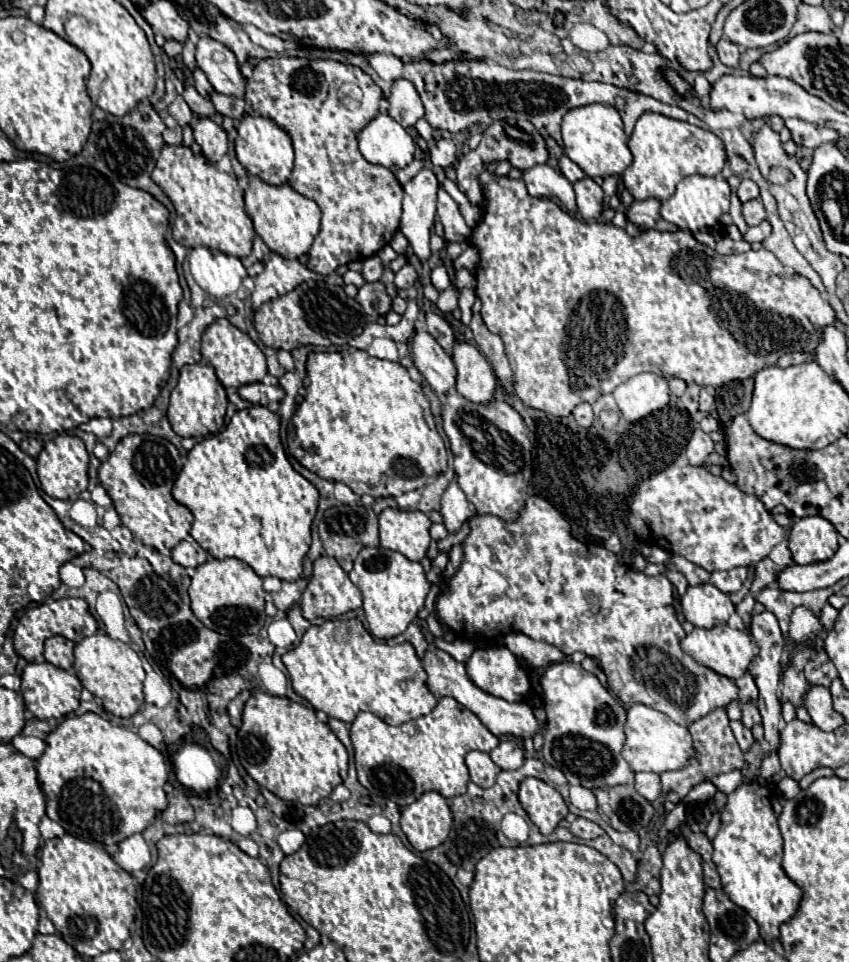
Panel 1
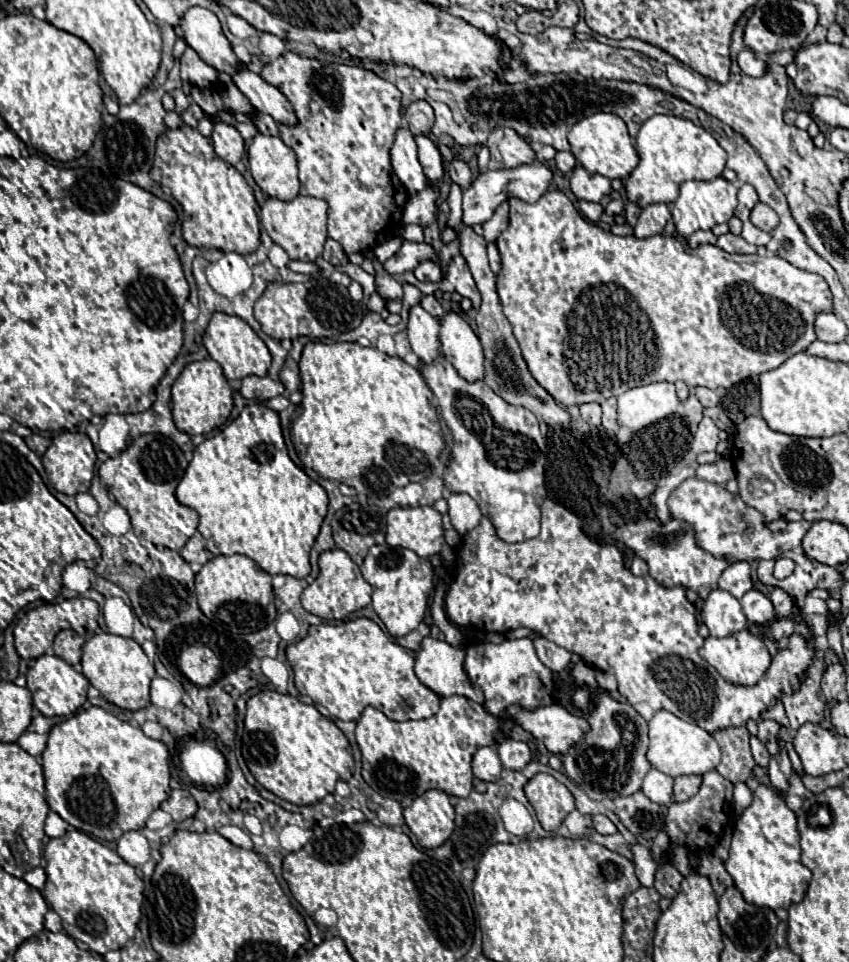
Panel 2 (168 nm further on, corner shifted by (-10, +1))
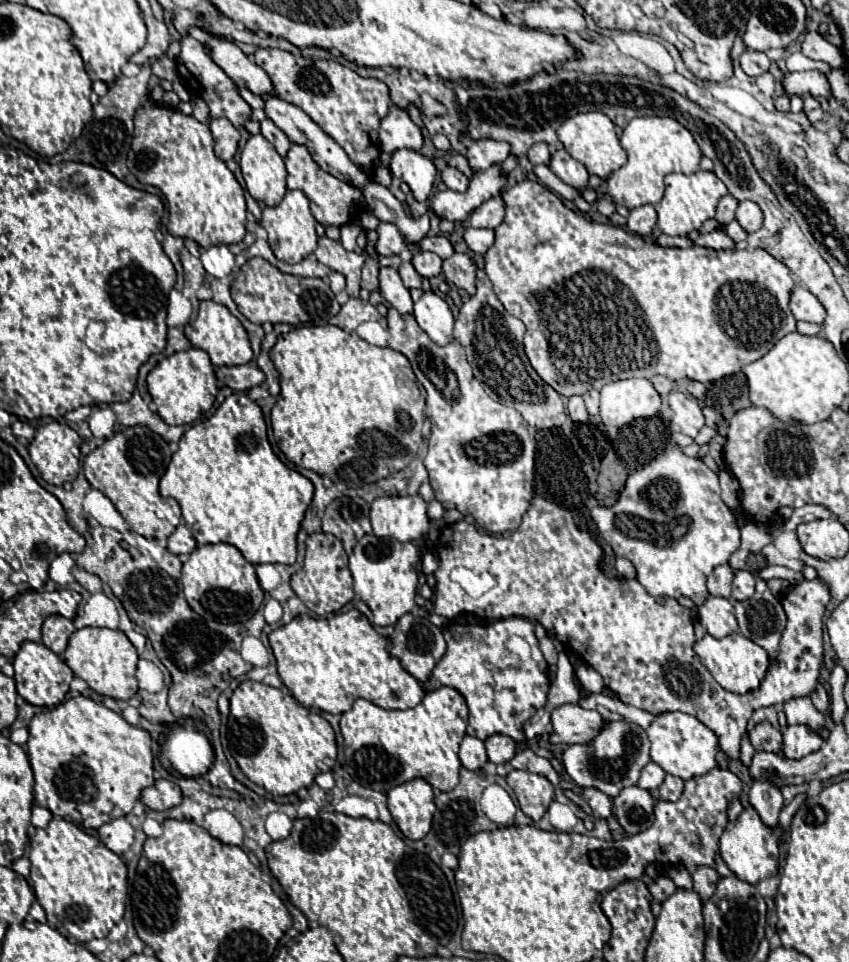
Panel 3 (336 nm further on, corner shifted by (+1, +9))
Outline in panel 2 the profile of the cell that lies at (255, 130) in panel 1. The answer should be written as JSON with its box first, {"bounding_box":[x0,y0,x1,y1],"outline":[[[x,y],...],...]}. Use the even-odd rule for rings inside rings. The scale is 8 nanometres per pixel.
{"bounding_box":[247,134,299,200],"outline":[[[255,134],[247,156],[255,182],[271,198],[293,200],[299,194],[297,156],[279,136]]]}

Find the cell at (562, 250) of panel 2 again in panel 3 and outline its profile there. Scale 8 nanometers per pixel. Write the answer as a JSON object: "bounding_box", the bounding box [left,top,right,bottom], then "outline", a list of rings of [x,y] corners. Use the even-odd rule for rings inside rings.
{"bounding_box":[484,180,796,396],"outline":[[[524,180],[512,186],[502,194],[504,206],[506,206],[506,218],[504,222],[496,228],[496,242],[492,248],[486,252],[484,258],[484,270],[488,278],[494,284],[494,292],[498,300],[504,304],[504,308],[520,318],[526,326],[526,336],[524,336],[524,348],[530,358],[532,368],[540,374],[540,378],[550,384],[558,394],[562,396],[574,396],[574,394],[584,394],[586,390],[600,390],[602,386],[622,380],[622,378],[652,378],[656,374],[662,374],[670,380],[682,380],[690,378],[696,382],[714,382],[724,376],[740,372],[746,364],[762,358],[784,334],[796,330],[796,320],[792,318],[792,312],[788,310],[788,298],[790,290],[794,286],[790,270],[776,258],[772,258],[766,250],[726,250],[726,252],[716,252],[712,248],[698,248],[692,246],[688,250],[680,248],[662,248],[656,246],[654,242],[646,242],[638,234],[630,234],[618,226],[612,224],[596,224],[586,220],[580,212],[570,210],[564,206],[564,202],[544,188],[538,182]]]}

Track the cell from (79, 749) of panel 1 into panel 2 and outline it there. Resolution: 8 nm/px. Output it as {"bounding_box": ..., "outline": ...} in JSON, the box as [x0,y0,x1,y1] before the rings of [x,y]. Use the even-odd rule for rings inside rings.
{"bounding_box":[41,706,171,840],"outline":[[[97,706],[79,710],[73,718],[53,726],[47,748],[41,754],[41,764],[45,772],[49,808],[77,830],[83,830],[97,840],[119,840],[129,830],[141,830],[151,812],[157,810],[171,794],[167,746],[159,740],[147,738],[137,724],[123,722]]]}

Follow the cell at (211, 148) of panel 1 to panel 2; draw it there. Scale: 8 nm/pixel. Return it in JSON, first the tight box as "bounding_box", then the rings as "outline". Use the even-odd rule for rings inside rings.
{"bounding_box":[211,122,245,166],"outline":[[[215,122],[211,140],[213,140],[213,148],[215,148],[217,156],[223,158],[225,162],[235,166],[243,158],[245,142],[243,142],[241,134],[233,126],[229,126],[225,122]]]}

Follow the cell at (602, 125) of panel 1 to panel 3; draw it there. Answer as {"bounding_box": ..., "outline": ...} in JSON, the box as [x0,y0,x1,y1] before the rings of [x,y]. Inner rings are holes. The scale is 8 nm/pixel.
{"bounding_box":[558,112,626,178],"outline":[[[600,112],[576,114],[558,128],[558,138],[572,158],[582,162],[590,174],[596,174],[600,178],[608,178],[608,174],[612,174],[614,170],[626,164],[626,152],[620,146],[620,140],[616,136],[616,126],[606,114],[600,114]]]}

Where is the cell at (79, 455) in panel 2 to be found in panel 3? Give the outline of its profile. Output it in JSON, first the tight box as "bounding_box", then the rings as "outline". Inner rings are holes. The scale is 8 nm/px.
{"bounding_box":[28,422,82,486],"outline":[[[50,422],[38,428],[28,446],[30,458],[48,484],[62,486],[78,476],[82,438],[60,422]]]}

